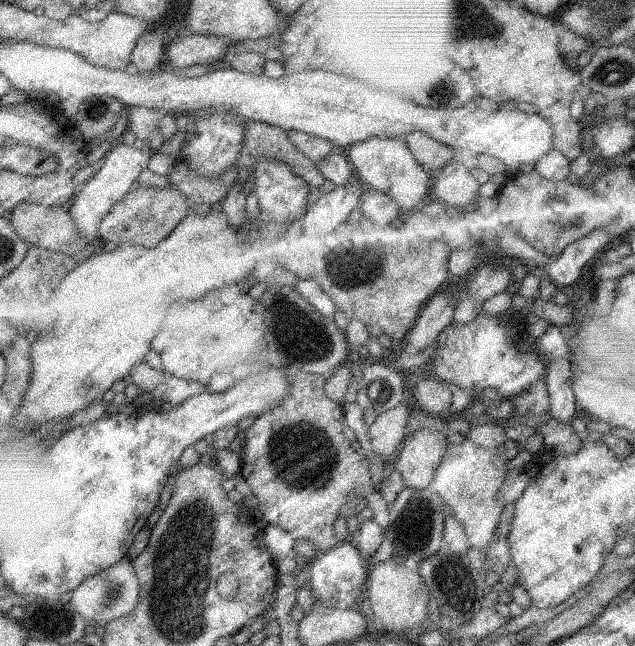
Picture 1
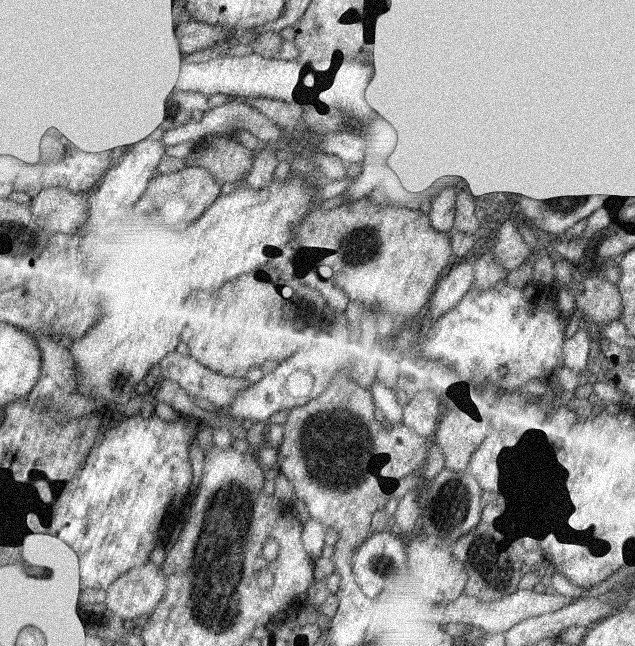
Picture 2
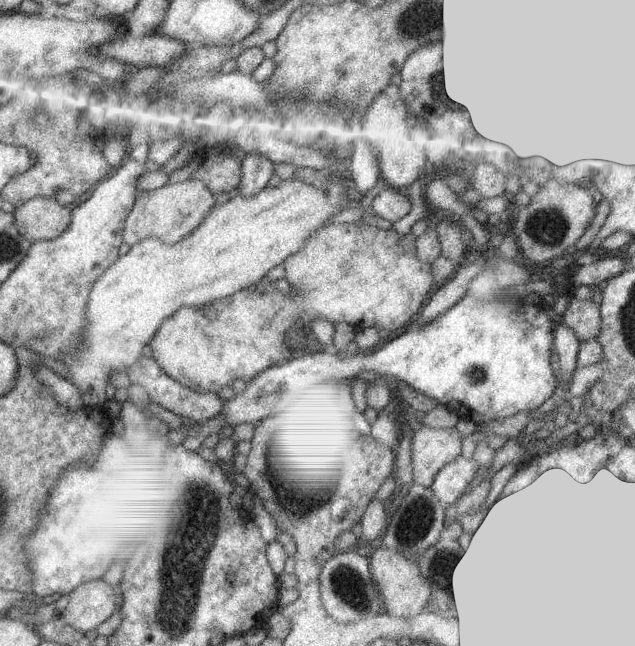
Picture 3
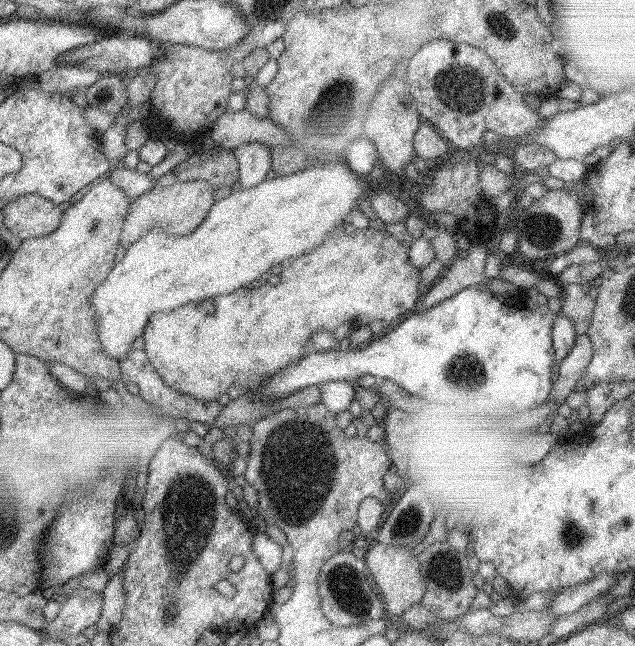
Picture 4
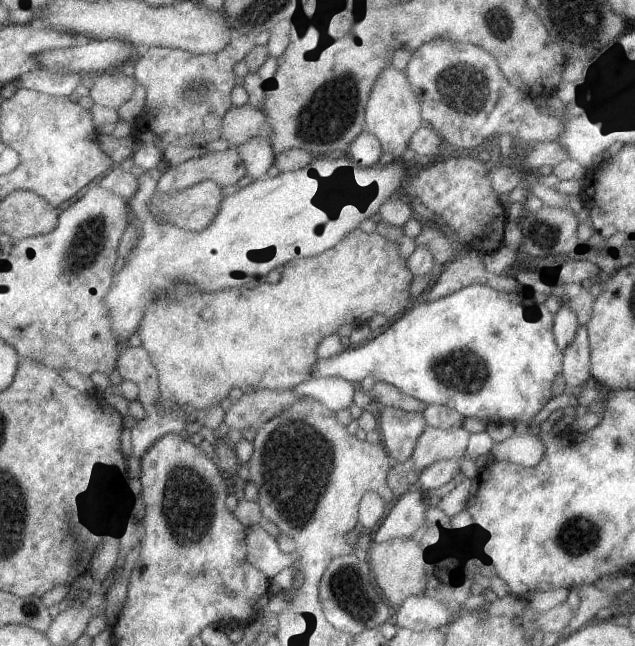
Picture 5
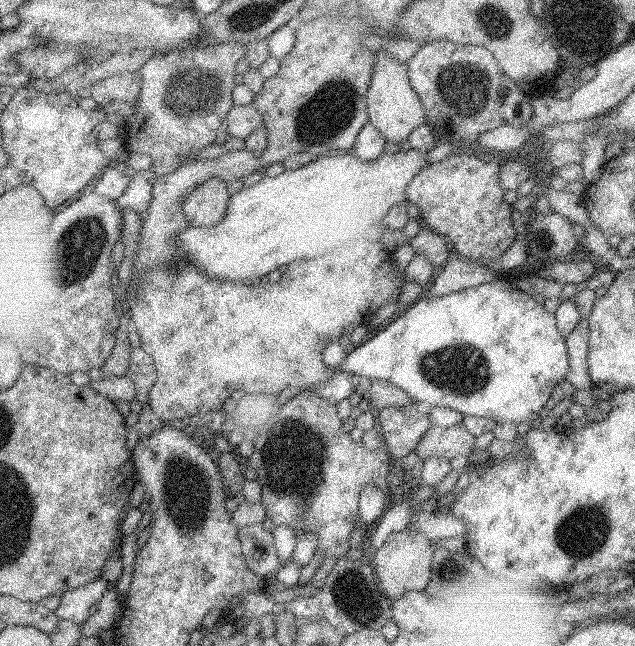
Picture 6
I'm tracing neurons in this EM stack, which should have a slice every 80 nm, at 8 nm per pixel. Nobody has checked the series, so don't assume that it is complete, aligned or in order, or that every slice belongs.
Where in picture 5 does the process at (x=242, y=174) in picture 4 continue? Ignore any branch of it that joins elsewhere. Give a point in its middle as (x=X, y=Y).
(x=257, y=155)

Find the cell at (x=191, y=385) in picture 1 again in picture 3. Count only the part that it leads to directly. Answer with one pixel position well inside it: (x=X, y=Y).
(x=161, y=390)

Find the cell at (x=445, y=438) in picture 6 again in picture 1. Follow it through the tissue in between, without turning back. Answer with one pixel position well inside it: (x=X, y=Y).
(x=420, y=454)

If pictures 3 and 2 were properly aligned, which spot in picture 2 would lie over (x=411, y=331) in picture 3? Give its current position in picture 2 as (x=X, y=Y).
(x=426, y=309)

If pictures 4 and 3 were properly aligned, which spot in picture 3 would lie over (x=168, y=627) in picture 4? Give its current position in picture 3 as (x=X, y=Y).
(x=173, y=628)

